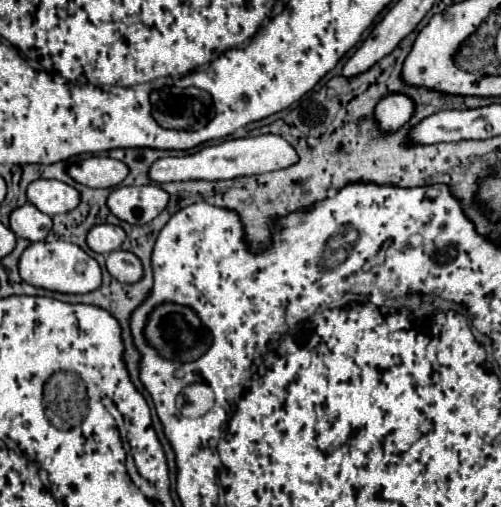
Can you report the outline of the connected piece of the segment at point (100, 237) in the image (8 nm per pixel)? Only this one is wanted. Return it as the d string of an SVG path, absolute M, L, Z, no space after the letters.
M113 224L93 226L87 234L87 246L97 254L109 254L113 250L119 250L123 240L125 240L123 228Z

